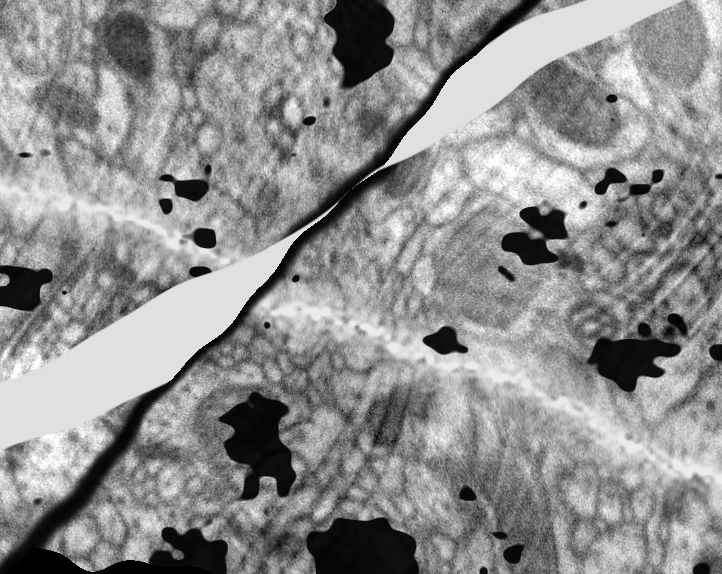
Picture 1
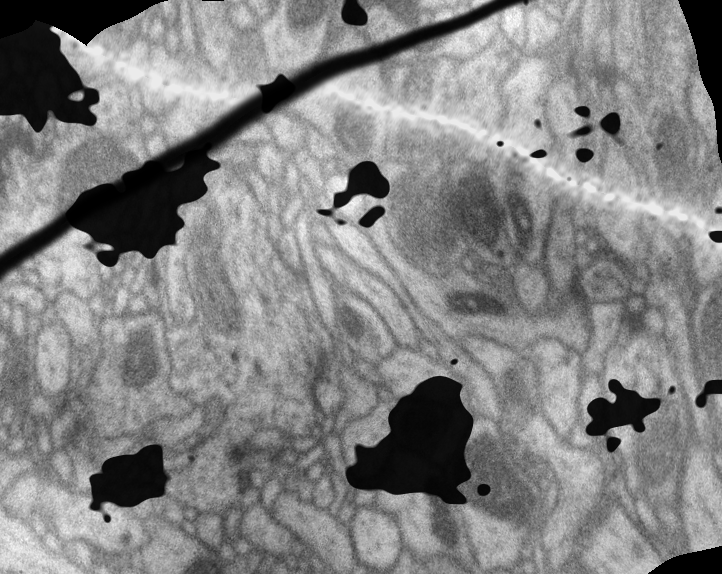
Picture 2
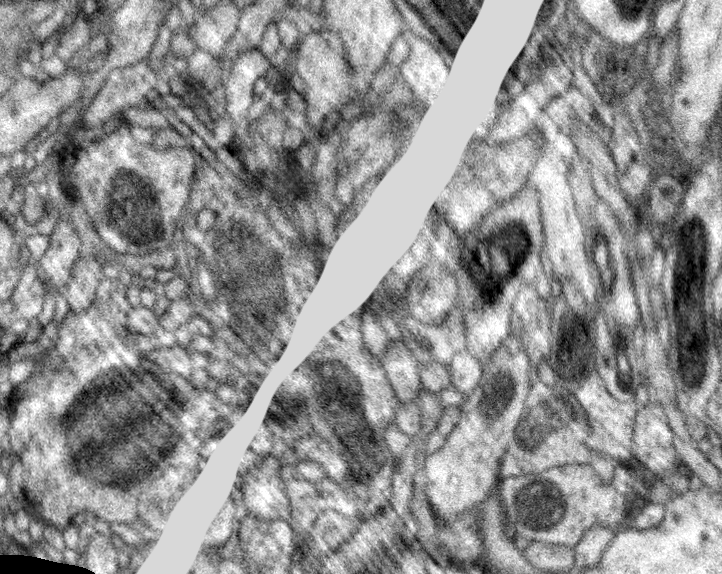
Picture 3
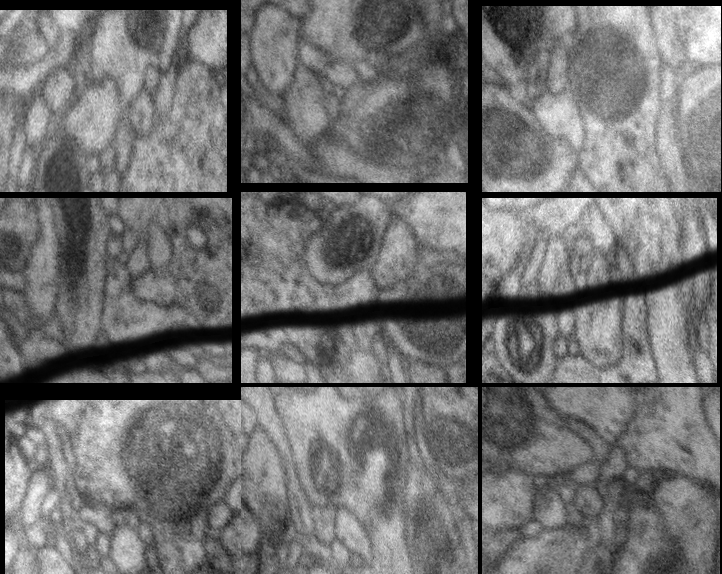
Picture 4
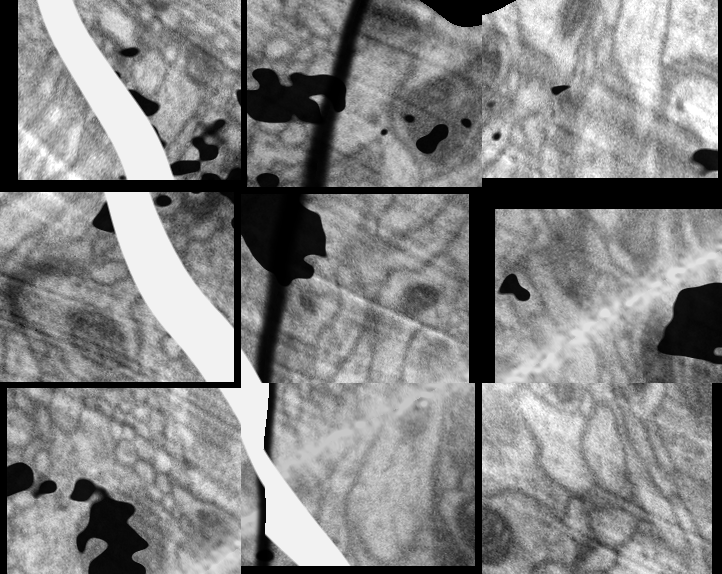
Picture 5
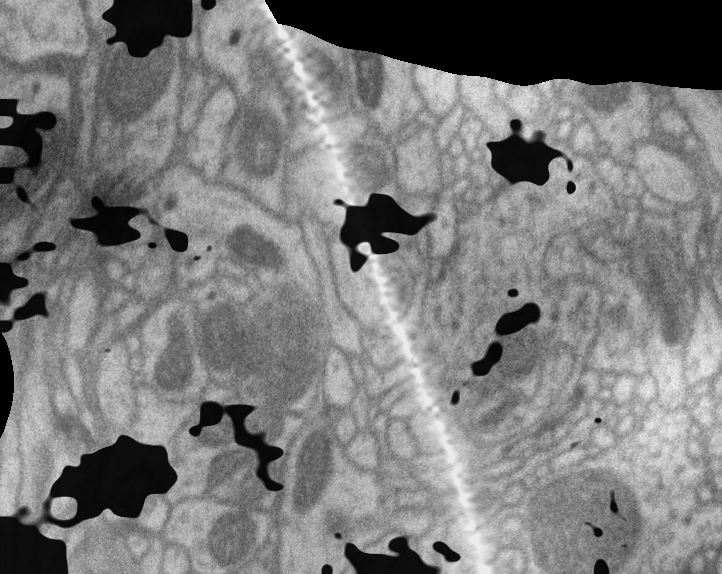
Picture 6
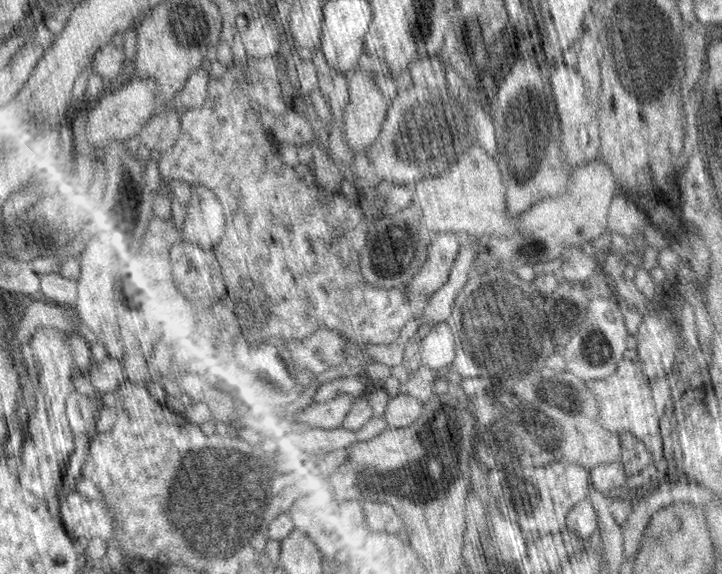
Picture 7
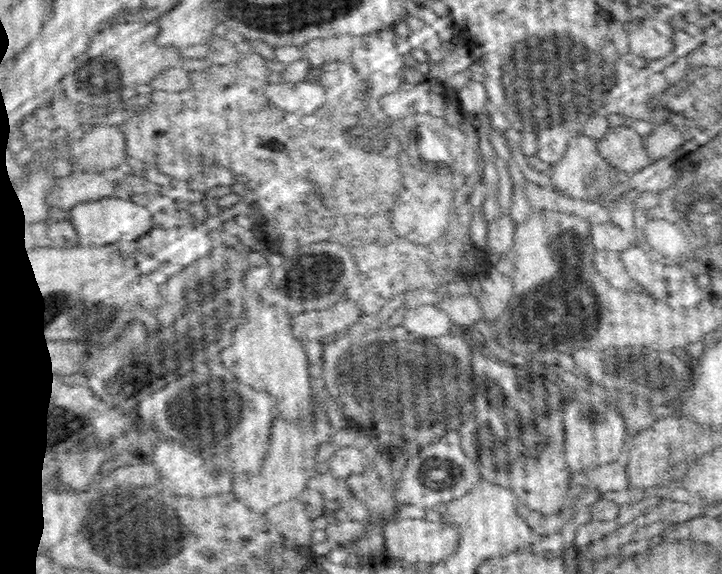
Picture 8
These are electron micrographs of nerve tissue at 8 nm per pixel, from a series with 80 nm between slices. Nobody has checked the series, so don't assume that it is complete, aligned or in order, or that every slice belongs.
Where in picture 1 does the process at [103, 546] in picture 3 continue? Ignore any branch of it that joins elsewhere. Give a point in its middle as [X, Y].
[170, 481]

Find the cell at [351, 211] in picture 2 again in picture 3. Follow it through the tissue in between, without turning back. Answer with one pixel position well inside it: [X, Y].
[465, 373]

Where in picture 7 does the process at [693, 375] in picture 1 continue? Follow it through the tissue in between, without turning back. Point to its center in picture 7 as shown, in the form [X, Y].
[627, 404]

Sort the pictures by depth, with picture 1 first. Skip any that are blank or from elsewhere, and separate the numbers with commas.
1, 4, 8, 7, 6, 2, 5, 3

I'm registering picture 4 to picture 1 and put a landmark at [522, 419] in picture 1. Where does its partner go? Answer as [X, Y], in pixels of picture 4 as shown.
[444, 450]

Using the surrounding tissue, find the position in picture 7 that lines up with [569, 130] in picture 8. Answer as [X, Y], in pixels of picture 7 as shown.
[278, 498]

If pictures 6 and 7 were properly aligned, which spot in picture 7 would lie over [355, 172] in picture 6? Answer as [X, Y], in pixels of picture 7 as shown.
[426, 143]

